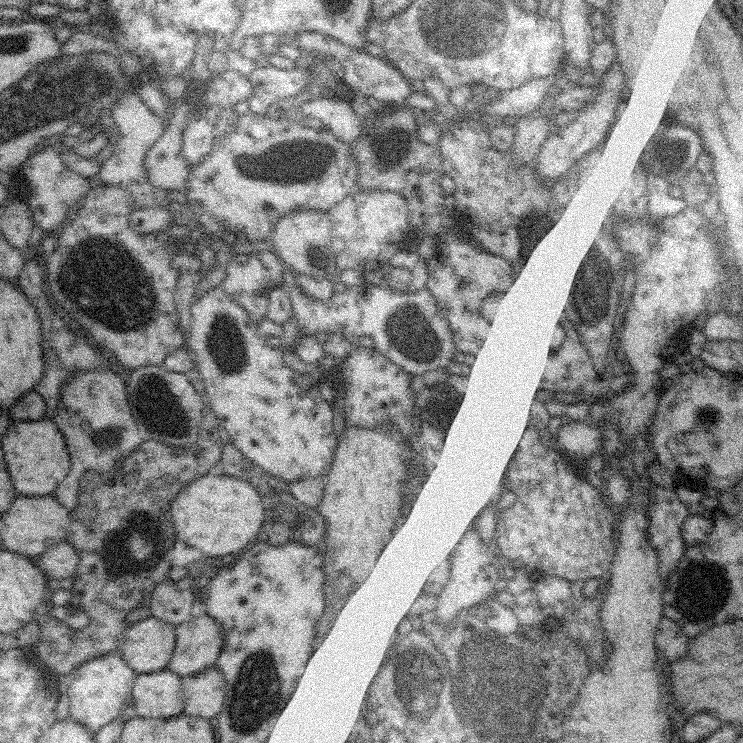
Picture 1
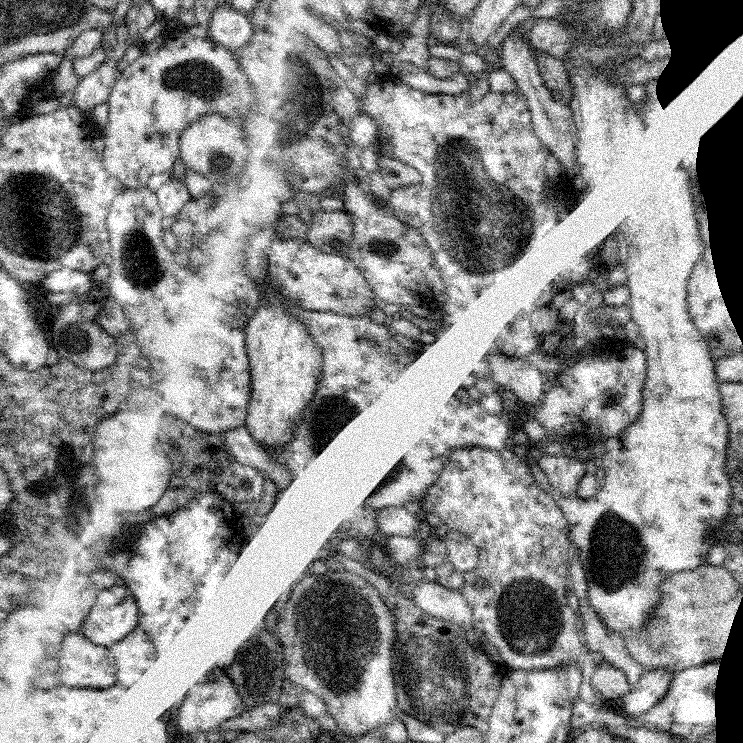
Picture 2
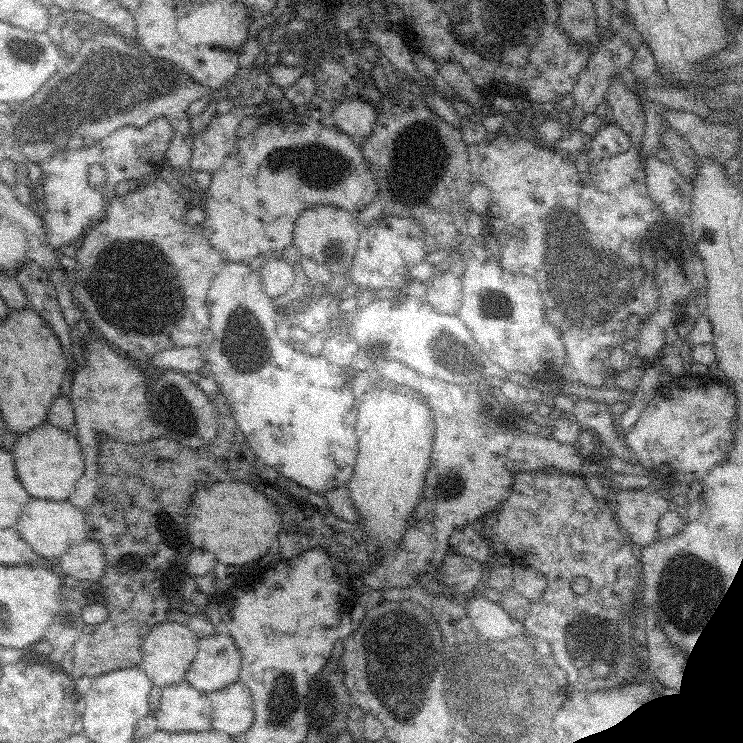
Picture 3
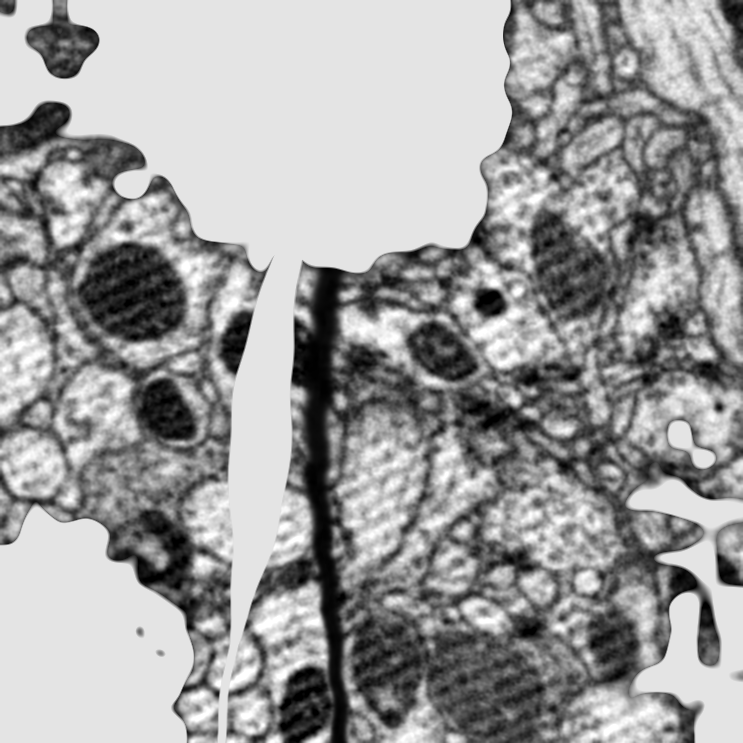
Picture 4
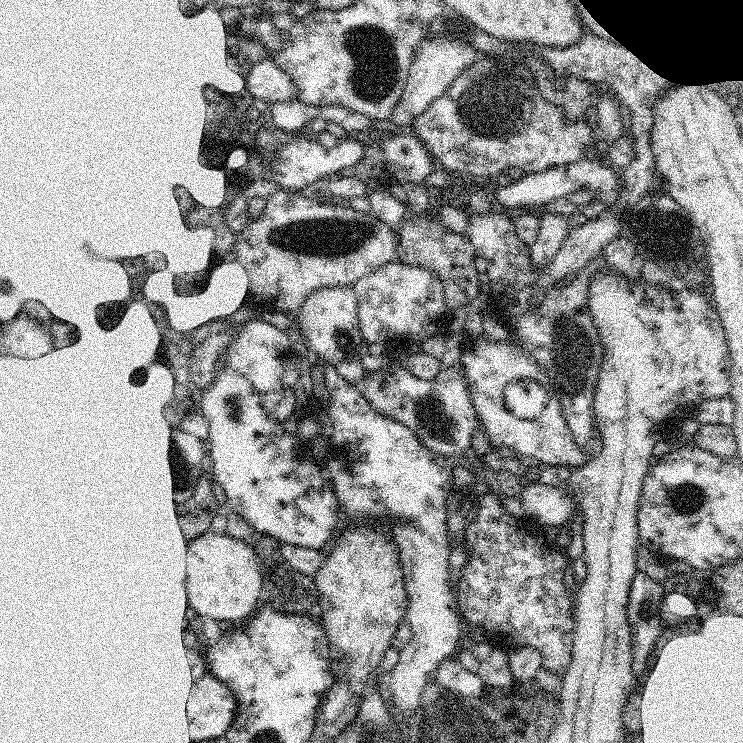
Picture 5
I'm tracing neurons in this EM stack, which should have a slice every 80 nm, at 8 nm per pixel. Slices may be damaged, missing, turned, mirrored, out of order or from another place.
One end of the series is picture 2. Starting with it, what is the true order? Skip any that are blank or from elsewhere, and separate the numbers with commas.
2, 3, 4, 1, 5

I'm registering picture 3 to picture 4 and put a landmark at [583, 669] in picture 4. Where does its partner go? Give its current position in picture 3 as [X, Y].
[570, 672]

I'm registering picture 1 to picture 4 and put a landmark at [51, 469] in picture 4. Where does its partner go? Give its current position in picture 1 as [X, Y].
[53, 466]

